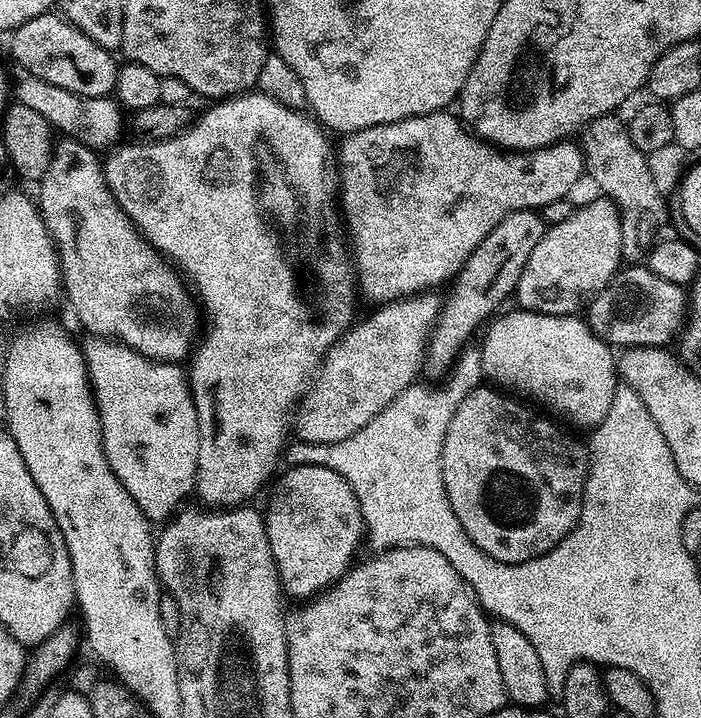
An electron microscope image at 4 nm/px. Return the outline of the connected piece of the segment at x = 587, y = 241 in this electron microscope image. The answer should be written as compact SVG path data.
M599 199L582 205L553 228L545 227L534 254L524 260L518 272L516 300L523 311L570 316L579 313L593 294L612 283L622 264L620 213L611 200Z

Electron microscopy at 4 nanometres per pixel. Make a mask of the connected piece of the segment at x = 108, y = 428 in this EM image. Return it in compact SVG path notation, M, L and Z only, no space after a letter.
M94 335L87 339L82 344L84 365L88 367L92 394L100 412L106 458L122 486L126 486L134 502L138 502L145 518L149 522L167 521L185 503L184 495L191 493L196 483L200 435L185 369L179 363L161 364L159 360L146 358L117 340L105 340L103 336Z

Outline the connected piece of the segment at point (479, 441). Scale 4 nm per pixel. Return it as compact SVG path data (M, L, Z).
M481 386L476 388L456 408L454 418L450 418L450 426L446 430L446 438L442 446L442 462L440 465L442 466L444 489L458 522L462 522L462 530L466 530L466 534L474 542L474 546L478 546L486 554L490 554L490 558L494 558L503 564L521 564L527 560L538 558L542 554L549 552L554 546L558 546L558 542L562 542L562 538L566 538L566 534L570 534L570 530L576 527L582 510L582 502L584 501L584 484L588 481L590 452L585 441L583 444L582 441L567 436L563 432L565 429L555 419L549 418L539 411L536 411L536 413L531 412L531 410L536 411L529 407L527 403L521 402L519 399L497 390L495 387Z

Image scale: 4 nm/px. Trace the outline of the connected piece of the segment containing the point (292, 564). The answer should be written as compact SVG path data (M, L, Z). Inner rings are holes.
M298 464L289 467L287 471L280 481L275 481L276 489L272 492L272 501L266 511L266 527L281 589L287 595L289 592L297 596L297 601L304 602L328 591L353 567L357 559L356 547L360 544L360 536L362 540L365 535L366 525L364 515L360 513L358 498L342 474L317 464Z

